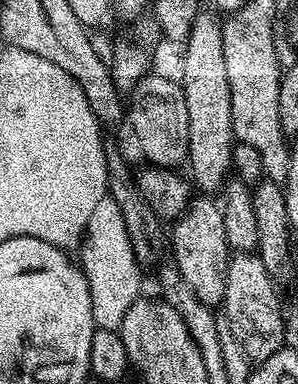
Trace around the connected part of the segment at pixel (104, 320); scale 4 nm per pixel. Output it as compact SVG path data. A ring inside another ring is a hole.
M108 193L96 205L96 209L92 209L92 217L88 217L86 233L80 244L81 251L80 266L86 275L92 297L95 328L100 331L118 331L128 309L132 309L132 305L143 294L143 268L136 253L132 251L132 241L128 239L128 229L124 227L120 205L116 205L116 201Z

